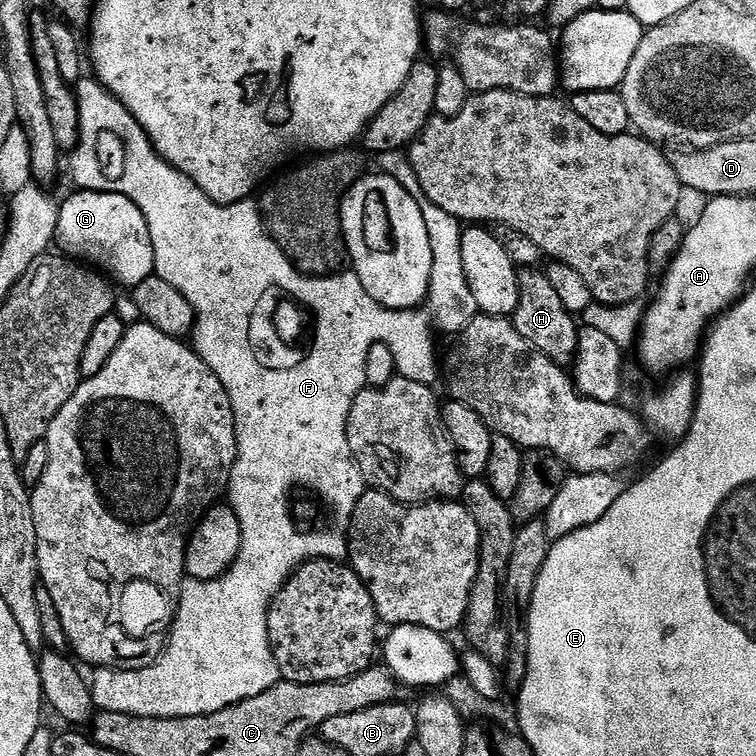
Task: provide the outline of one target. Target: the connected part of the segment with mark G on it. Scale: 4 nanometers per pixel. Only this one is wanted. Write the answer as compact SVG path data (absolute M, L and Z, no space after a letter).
M78 190L64 202L62 200L59 205L58 226L54 242L63 255L106 273L117 285L135 288L155 273L153 240L150 238L145 215L134 202L124 195L118 195L117 192Z

